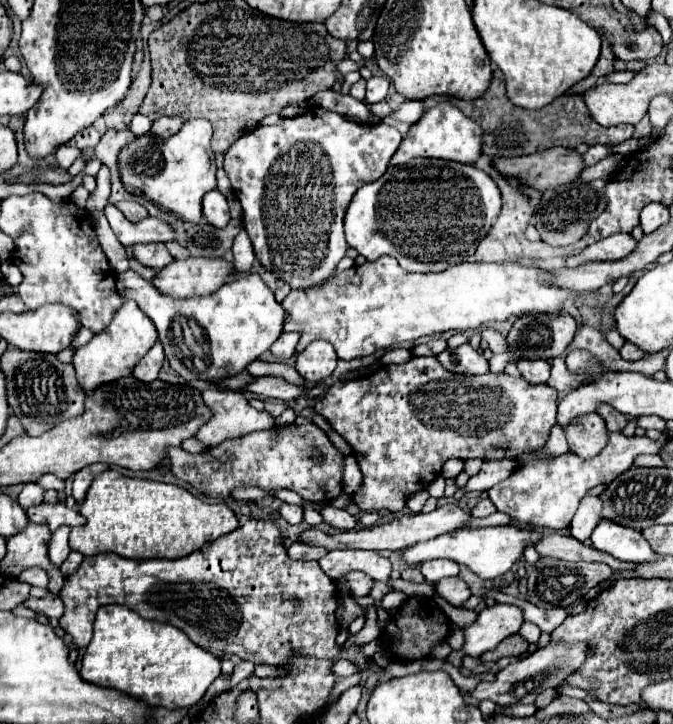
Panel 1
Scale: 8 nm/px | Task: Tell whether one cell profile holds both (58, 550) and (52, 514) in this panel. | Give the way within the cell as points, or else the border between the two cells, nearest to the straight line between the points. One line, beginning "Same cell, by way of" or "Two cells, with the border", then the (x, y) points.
Two cells, with the border (52, 532), (56, 531), (58, 527), (61, 527), (65, 524), (69, 525), (71, 528)

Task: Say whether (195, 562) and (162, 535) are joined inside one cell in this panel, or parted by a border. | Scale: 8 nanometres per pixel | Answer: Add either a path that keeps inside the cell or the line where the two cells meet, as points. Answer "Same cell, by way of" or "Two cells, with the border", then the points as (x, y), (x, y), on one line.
Two cells, with the border (131, 559), (180, 559), (180, 557), (186, 557), (186, 555), (198, 551), (198, 549), (224, 535)

